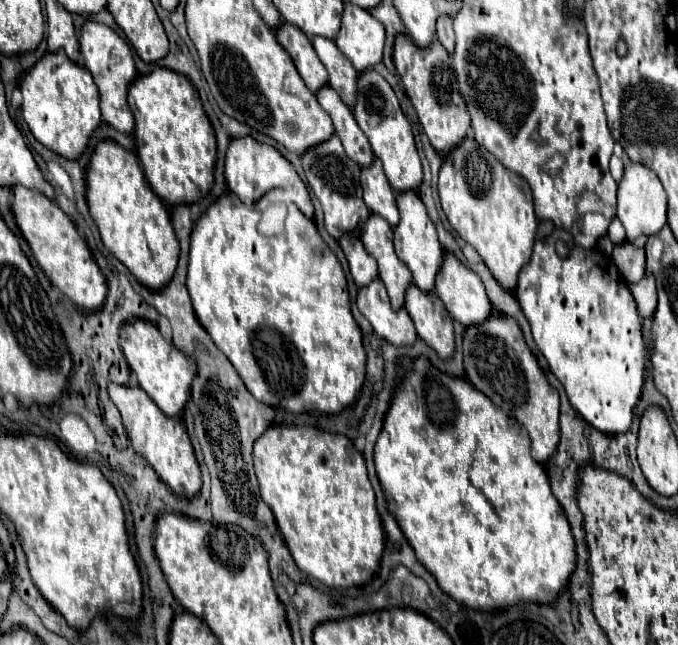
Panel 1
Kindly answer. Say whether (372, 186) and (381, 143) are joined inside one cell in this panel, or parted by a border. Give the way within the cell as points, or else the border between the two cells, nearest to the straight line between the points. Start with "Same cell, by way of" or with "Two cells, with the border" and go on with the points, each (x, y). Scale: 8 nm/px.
Two cells, with the border (374, 157), (380, 160), (381, 166), (384, 170), (384, 175), (387, 176), (388, 183), (394, 188), (395, 192)

